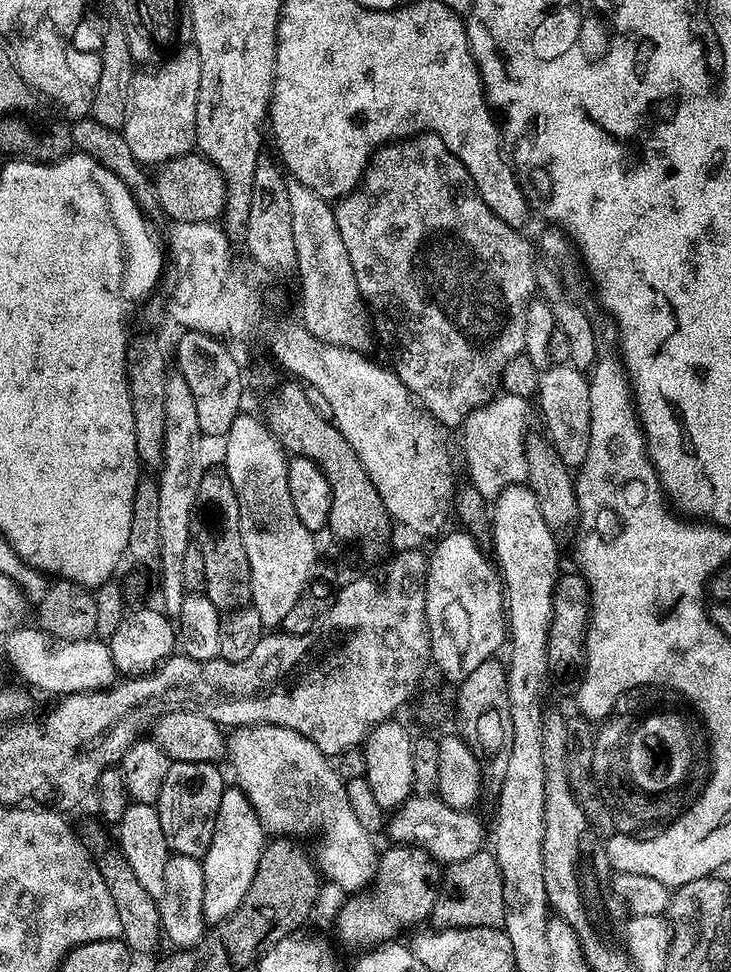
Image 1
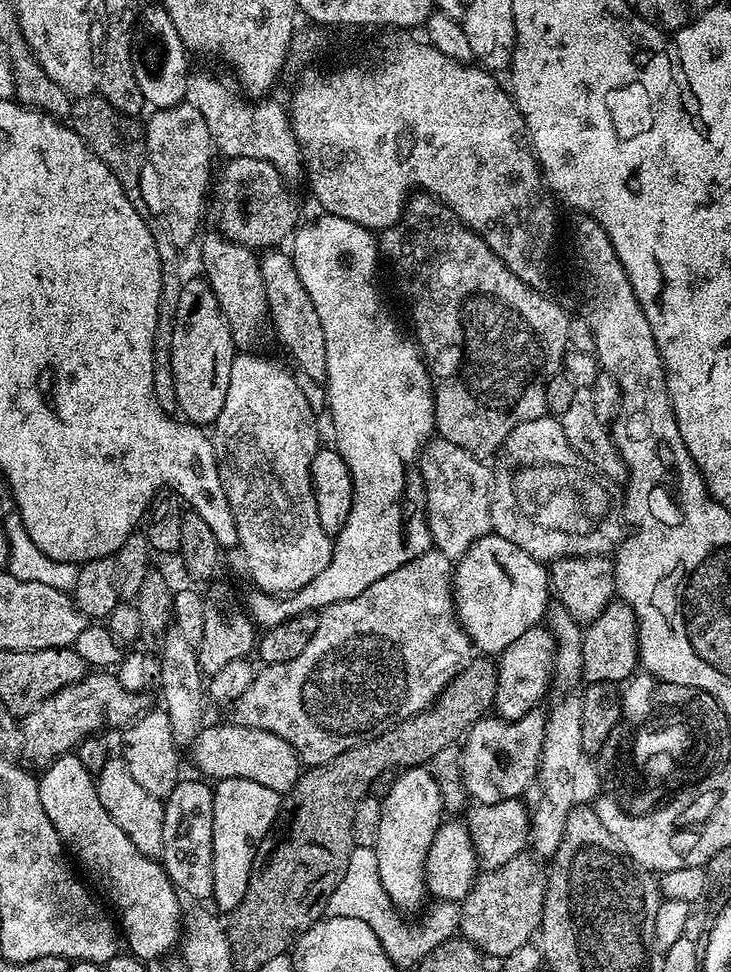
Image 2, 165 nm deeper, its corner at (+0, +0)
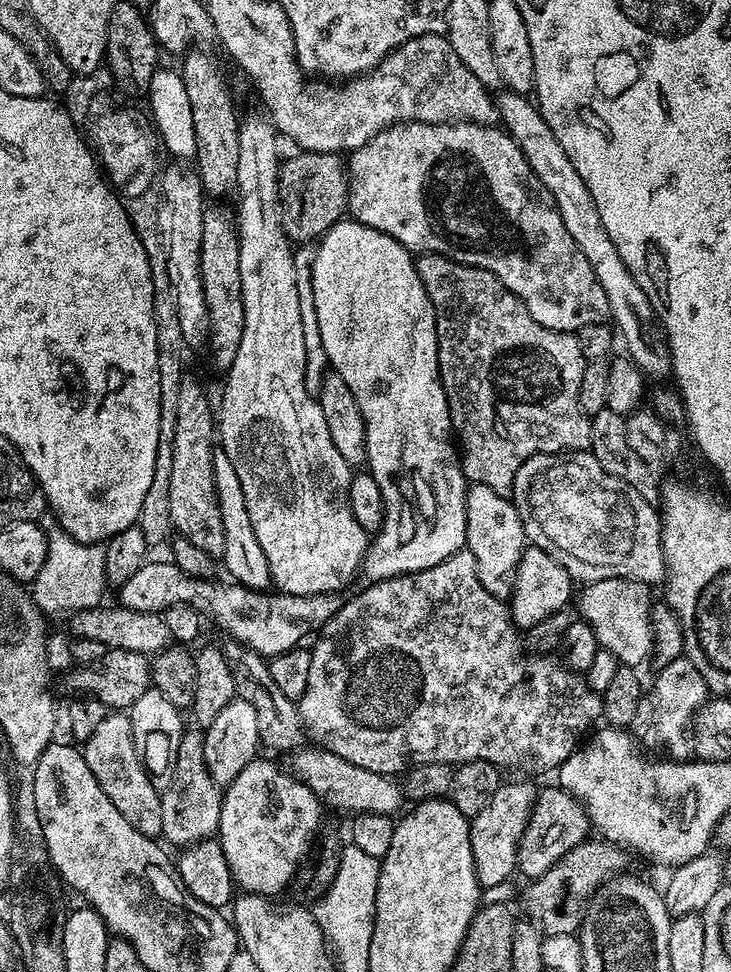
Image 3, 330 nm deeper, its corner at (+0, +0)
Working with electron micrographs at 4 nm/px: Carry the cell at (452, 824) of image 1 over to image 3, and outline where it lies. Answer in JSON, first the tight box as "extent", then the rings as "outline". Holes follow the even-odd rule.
{"extent":[519,786,590,878],"outline":[[[559,786],[541,787],[536,793],[536,805],[532,807],[532,817],[528,819],[524,837],[520,840],[519,875],[535,878],[546,874],[550,866],[557,864],[574,846],[585,843],[589,836],[590,821],[584,805]]]}

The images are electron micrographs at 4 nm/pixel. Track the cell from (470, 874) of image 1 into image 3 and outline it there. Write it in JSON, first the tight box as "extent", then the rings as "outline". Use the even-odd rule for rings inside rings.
{"extent":[524,838,629,937],"outline":[[[592,838],[574,846],[546,874],[535,877],[524,892],[524,908],[527,919],[531,920],[545,937],[556,934],[579,933],[587,908],[596,889],[613,874],[625,871],[629,853],[616,844],[609,844],[603,838]]]}

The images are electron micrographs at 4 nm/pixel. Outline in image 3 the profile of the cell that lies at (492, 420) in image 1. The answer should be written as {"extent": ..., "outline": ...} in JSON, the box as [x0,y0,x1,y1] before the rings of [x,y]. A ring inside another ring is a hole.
{"extent":[510,451,666,586],"outline":[[[591,451],[557,454],[539,452],[537,456],[526,458],[514,474],[510,499],[522,518],[522,526],[527,543],[533,548],[546,550],[558,566],[572,575],[573,581],[591,582],[606,578],[626,578],[637,580],[649,586],[663,581],[666,576],[664,551],[660,543],[660,513],[657,505],[646,502],[622,478],[602,470],[602,466],[592,457]]]}

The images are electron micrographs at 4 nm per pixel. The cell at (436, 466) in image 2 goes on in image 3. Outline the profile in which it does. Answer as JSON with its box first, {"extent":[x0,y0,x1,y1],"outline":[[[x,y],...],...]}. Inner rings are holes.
{"extent":[464,484,526,601],"outline":[[[472,484],[465,491],[464,505],[468,513],[466,514],[466,538],[468,539],[466,551],[474,554],[474,562],[478,570],[478,580],[486,590],[490,590],[492,596],[497,596],[499,600],[507,601],[512,594],[512,578],[520,561],[520,555],[524,553],[526,547],[526,537],[522,518],[518,510],[513,506],[511,499],[503,492],[490,490],[490,486]]]}

